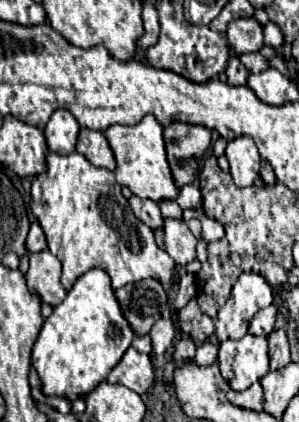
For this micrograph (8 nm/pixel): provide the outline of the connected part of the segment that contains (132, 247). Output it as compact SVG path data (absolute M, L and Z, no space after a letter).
M81 153L47 155L47 169L31 185L31 211L45 231L49 251L63 265L61 283L65 289L71 289L77 277L93 267L109 273L113 289L147 277L163 285L173 283L175 261L155 245L153 231L133 215L115 175L95 167Z

